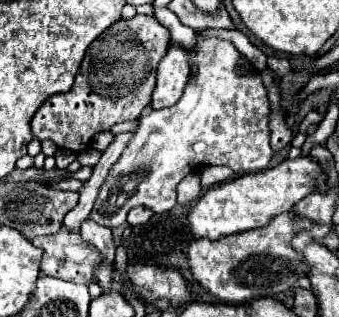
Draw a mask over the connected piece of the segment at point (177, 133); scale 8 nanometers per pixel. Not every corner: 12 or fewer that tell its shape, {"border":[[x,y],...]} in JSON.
{"border":[[195,36],[181,100],[139,118],[91,220],[167,212],[198,167],[267,168],[271,102]]}

